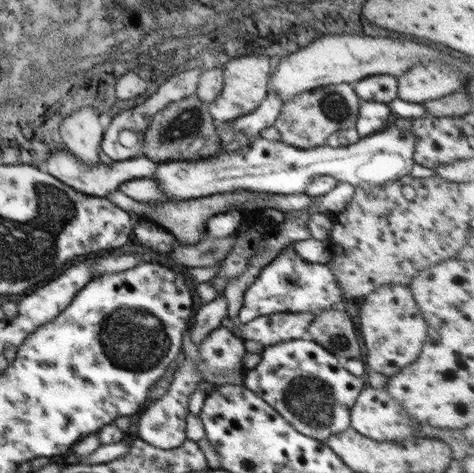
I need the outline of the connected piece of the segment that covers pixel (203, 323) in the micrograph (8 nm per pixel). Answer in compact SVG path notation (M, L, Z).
M218 296L214 300L204 304L194 318L195 324L191 328L191 340L198 346L204 341L210 332L221 326L222 320L228 317L228 303L226 297Z

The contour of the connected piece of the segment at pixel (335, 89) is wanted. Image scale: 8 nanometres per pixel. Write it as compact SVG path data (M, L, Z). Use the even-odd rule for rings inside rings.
M340 83L324 85L285 100L282 104L280 117L276 120L275 128L281 135L282 143L306 150L324 146L326 145L327 139L334 134L334 132L346 128L353 128L356 125L360 102L361 100L356 94L353 84Z

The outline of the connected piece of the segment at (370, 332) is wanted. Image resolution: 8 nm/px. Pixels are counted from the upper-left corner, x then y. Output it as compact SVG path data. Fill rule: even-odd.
M383 285L372 294L368 294L358 317L358 335L368 350L366 364L374 372L394 376L420 356L424 341L428 338L428 326L408 286Z

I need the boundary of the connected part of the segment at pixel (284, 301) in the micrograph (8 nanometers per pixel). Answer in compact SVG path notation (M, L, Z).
M296 242L288 244L262 269L256 281L244 293L239 312L241 324L272 313L320 313L328 308L346 308L348 300L342 296L332 270L325 264L312 263L300 258L294 250L294 243Z

